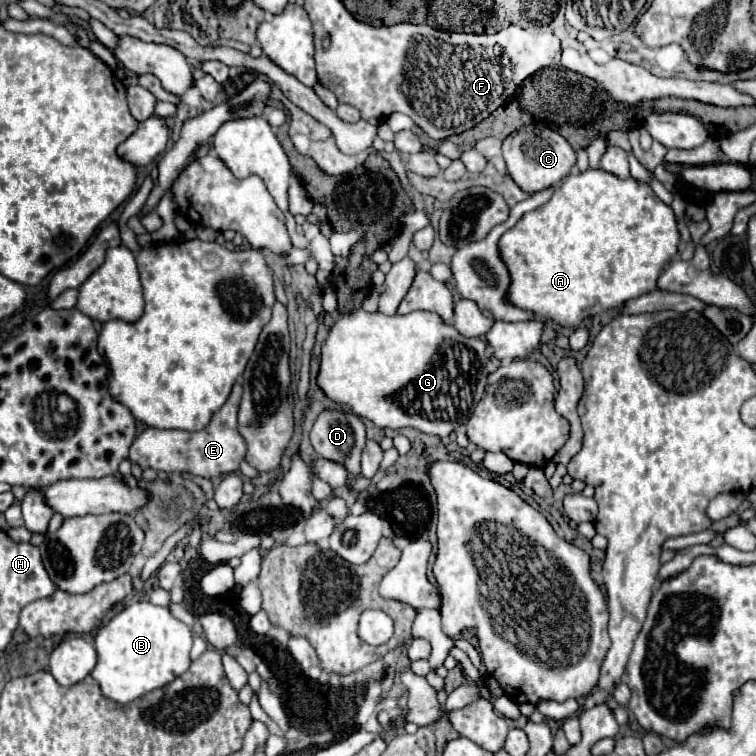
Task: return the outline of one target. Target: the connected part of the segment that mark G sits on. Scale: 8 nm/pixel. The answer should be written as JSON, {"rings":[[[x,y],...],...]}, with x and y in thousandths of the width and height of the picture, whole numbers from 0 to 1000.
{"rings":[[[480,409],[462,417],[451,417],[435,435],[435,446],[425,459],[425,491],[419,499],[422,512],[435,528],[464,536],[467,546],[493,557],[499,565],[530,567],[549,565],[567,575],[591,578],[604,562],[612,562],[636,530],[644,504],[644,454],[634,446],[618,448],[604,440],[599,430],[591,430],[567,411],[546,411],[541,417],[507,417],[483,414]]]}

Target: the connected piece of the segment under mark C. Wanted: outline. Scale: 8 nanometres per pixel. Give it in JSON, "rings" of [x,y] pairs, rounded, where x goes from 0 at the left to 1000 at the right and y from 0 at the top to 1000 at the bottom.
{"rings":[[[700,163],[679,173],[665,187],[665,208],[671,213],[673,231],[694,255],[710,255],[737,245],[745,234],[753,231],[753,226],[761,218],[761,200],[753,192],[753,187],[742,181],[737,173],[710,163]]]}

